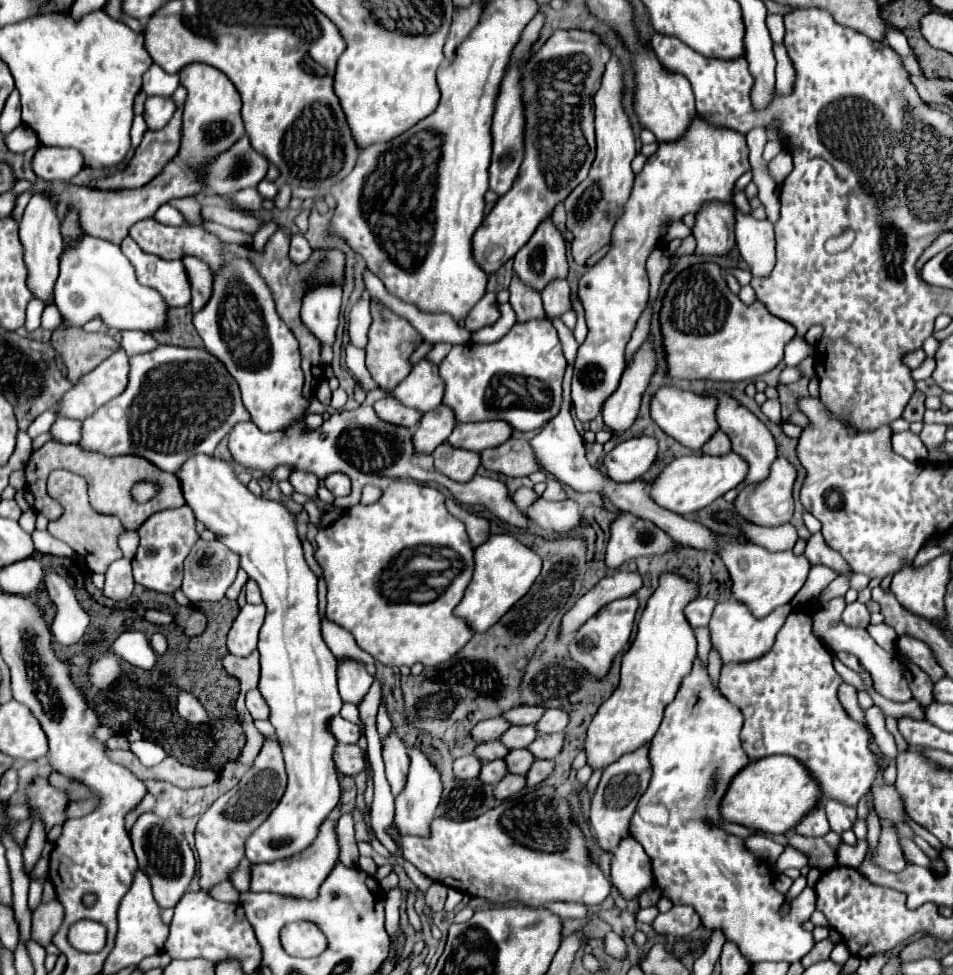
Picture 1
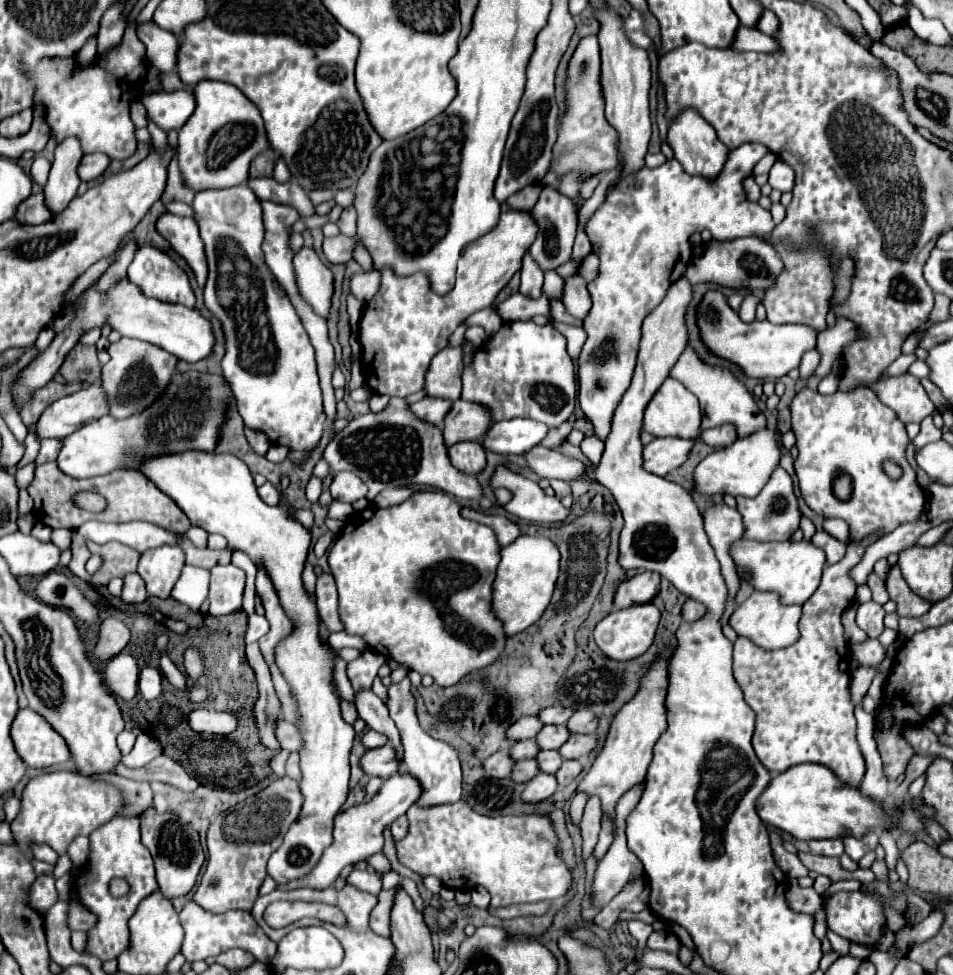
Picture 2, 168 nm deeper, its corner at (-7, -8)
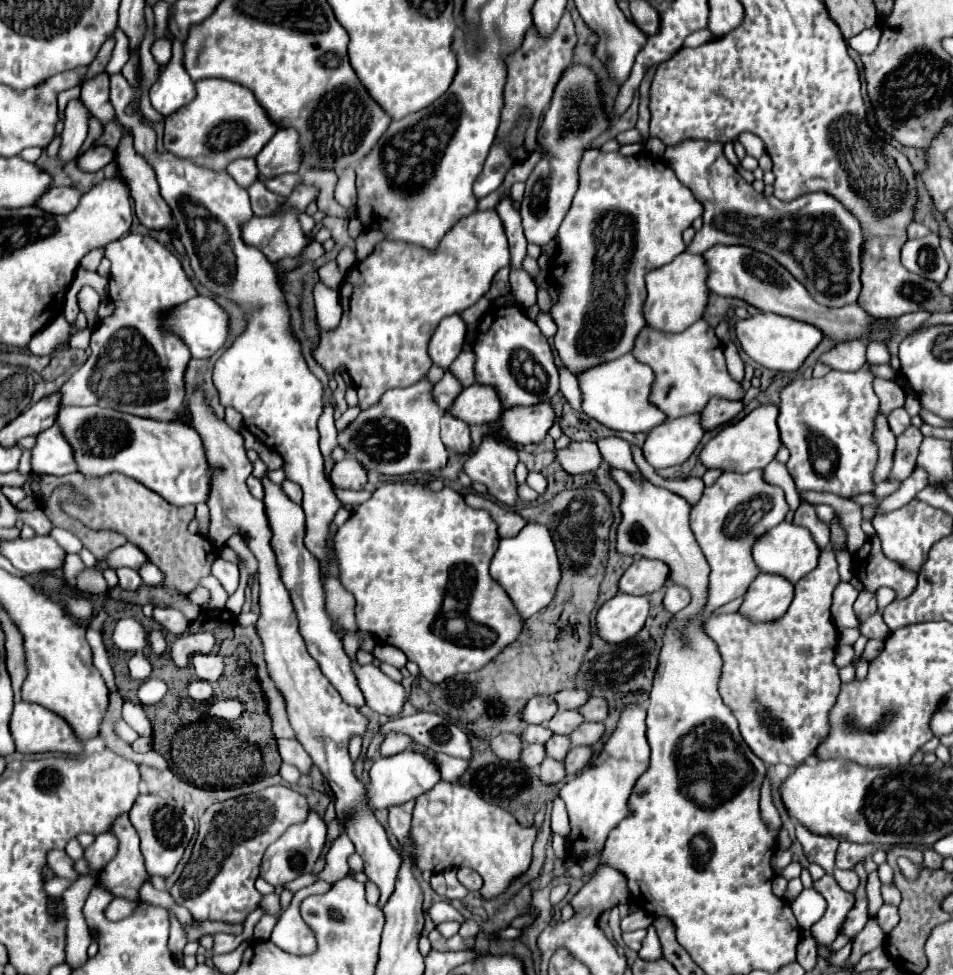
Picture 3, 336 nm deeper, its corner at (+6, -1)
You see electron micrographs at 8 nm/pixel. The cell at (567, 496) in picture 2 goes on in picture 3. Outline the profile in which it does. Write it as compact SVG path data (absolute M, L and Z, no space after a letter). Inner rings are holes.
M528 472L526 482L528 482L528 486L534 488L538 494L544 494L544 490L546 490L546 478L544 478L542 474L538 474L538 472Z

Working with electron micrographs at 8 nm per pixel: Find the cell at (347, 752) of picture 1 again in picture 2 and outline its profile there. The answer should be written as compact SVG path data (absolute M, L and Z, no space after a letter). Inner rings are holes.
M389 745L369 749L361 757L361 769L369 777L381 777L383 781L389 779L397 771L397 759Z

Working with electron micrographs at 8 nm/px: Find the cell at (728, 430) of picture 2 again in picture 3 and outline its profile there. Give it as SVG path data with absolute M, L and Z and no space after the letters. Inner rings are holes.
M716 396L702 410L702 424L706 430L718 428L718 426L730 422L740 410L742 410L740 400L724 400L724 398Z

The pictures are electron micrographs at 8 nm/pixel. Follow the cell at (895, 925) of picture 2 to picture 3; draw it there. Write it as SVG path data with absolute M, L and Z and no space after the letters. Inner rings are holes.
M836 870L834 878L836 878L838 886L842 890L846 890L846 892L854 892L858 888L858 882L860 882L858 876L856 876L856 872L846 872L846 870Z

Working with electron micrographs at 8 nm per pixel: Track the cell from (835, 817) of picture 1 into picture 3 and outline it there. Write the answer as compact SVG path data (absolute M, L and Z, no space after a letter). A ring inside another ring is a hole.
M840 842L836 854L836 866L840 870L854 870L858 862L864 862L874 852L874 844L854 844L854 842Z

